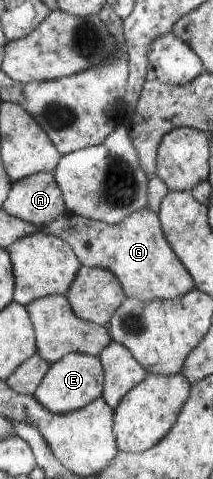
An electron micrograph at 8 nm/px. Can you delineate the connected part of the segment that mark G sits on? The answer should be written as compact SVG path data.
M149 208L138 211L118 225L68 213L58 221L42 227L44 233L68 243L82 266L106 267L121 281L127 298L142 302L156 299L174 300L197 288L193 276L166 239L161 220Z

